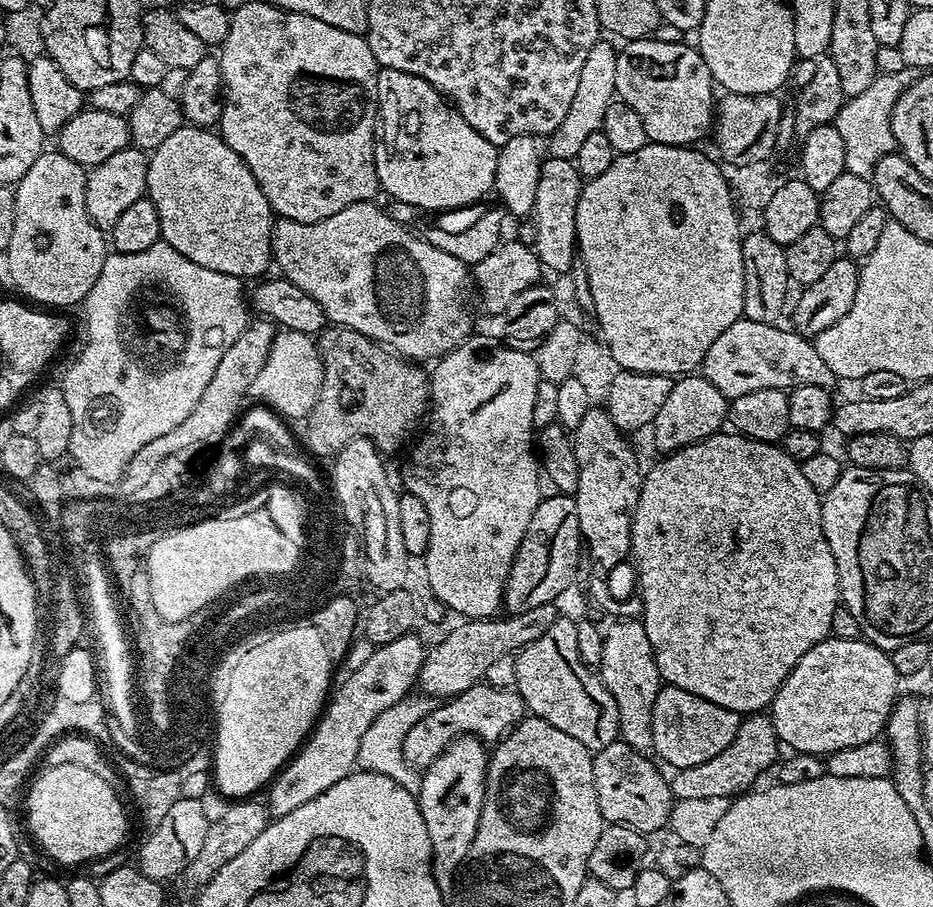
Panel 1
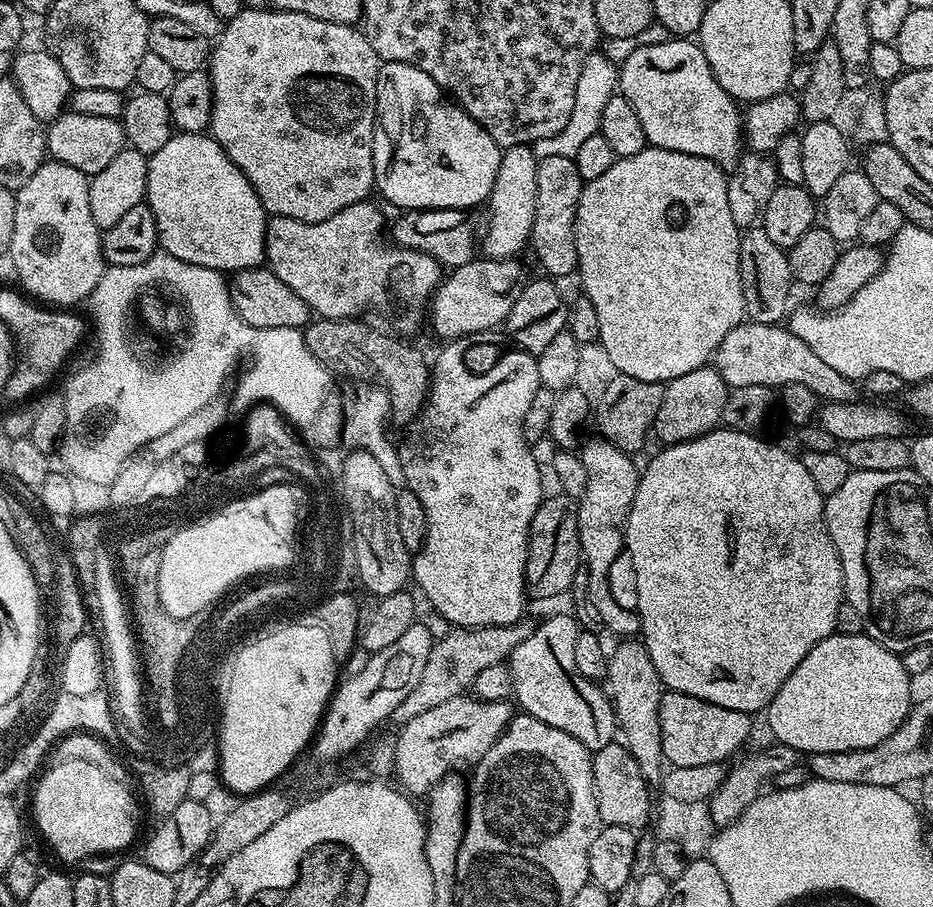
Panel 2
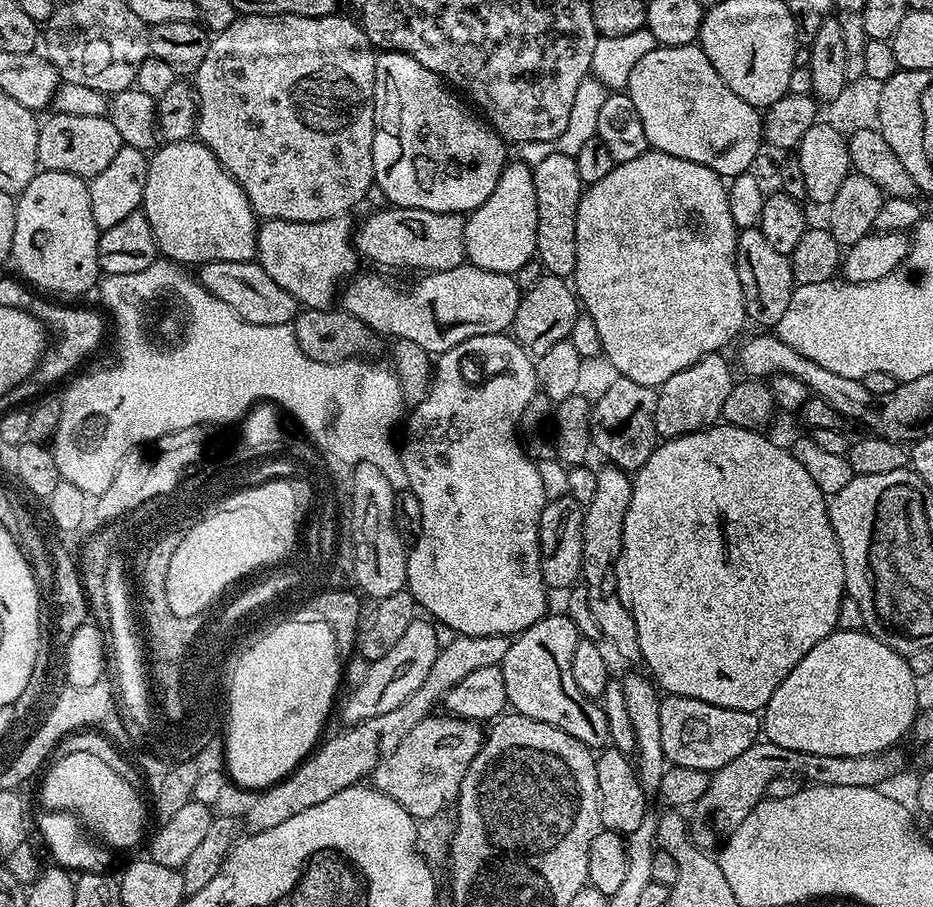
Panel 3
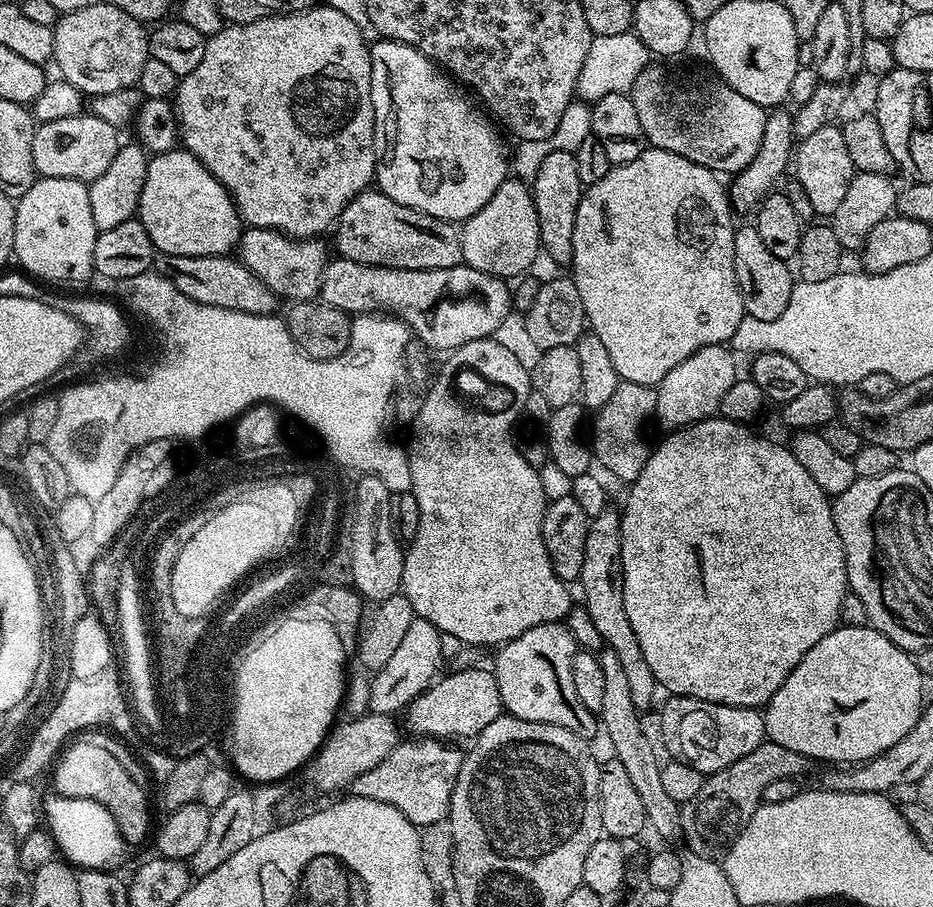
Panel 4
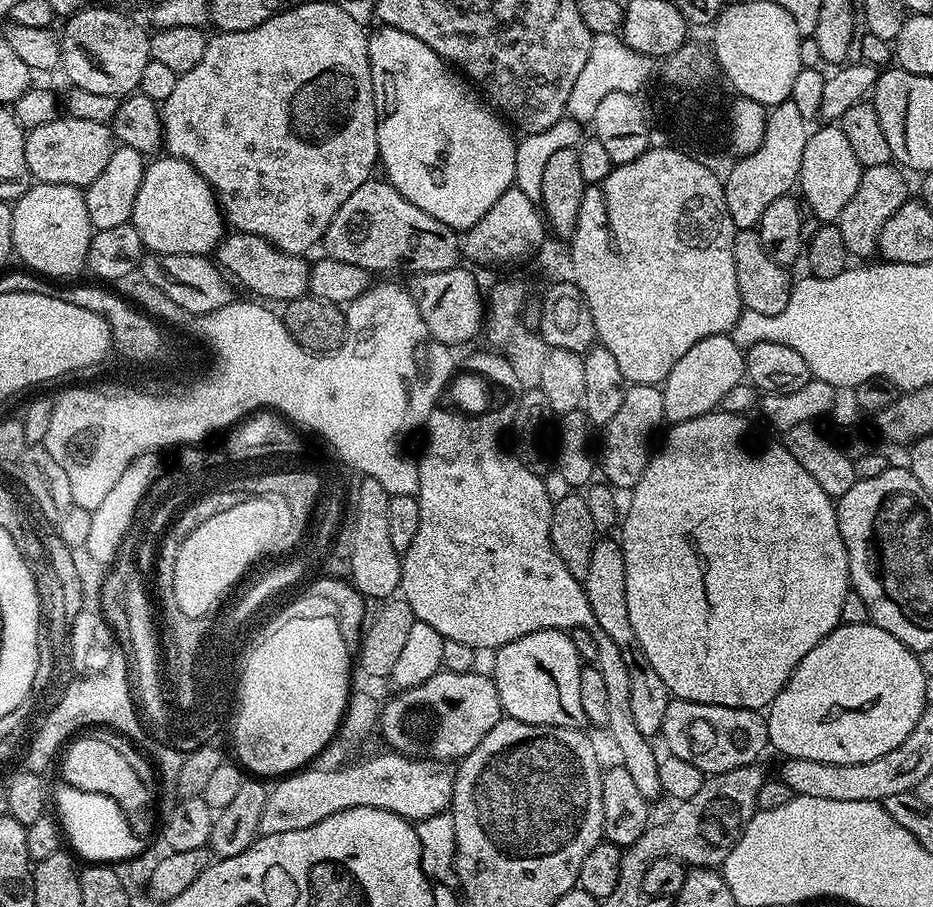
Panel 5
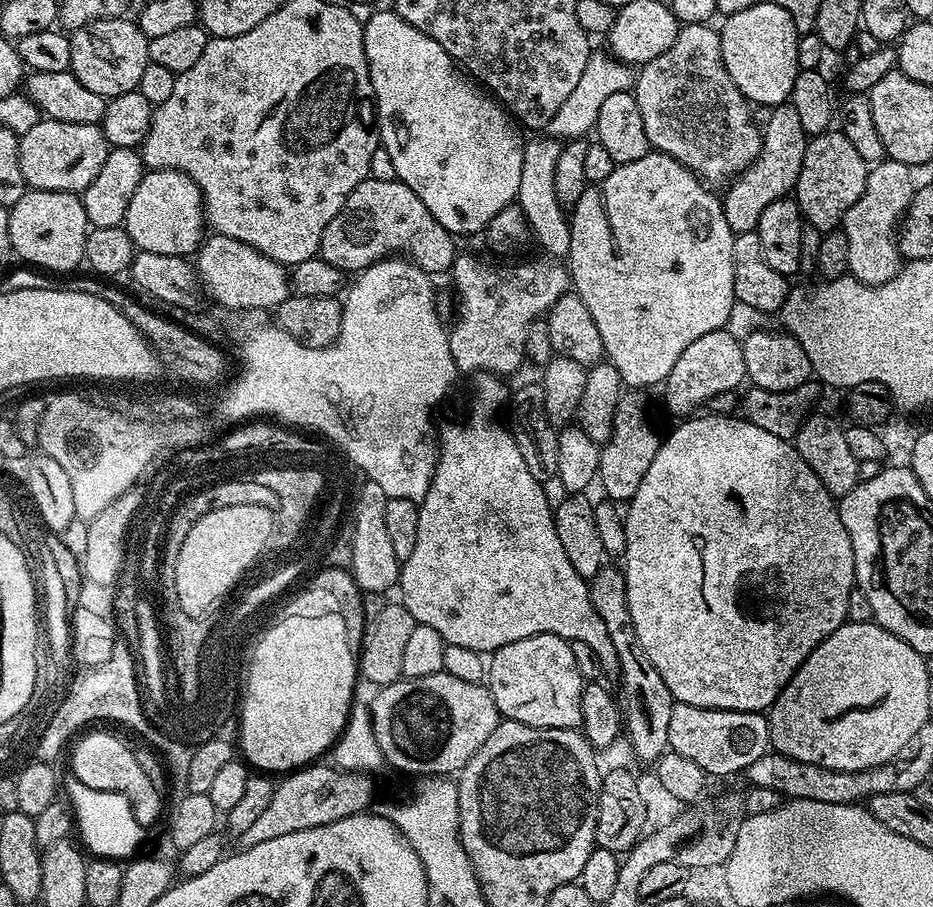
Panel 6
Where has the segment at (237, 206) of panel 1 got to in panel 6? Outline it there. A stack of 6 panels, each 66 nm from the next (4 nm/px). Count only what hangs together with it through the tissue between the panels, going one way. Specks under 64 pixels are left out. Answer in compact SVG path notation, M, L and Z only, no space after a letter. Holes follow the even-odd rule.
M153 168L145 171L142 182L138 182L138 190L134 190L134 198L130 198L122 226L139 251L188 258L206 236L204 199L186 174L169 168Z

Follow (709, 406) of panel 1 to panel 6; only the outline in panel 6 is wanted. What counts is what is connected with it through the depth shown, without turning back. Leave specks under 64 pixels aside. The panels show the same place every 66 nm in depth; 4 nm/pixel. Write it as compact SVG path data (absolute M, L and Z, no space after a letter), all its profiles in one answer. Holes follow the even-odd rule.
M719 328L710 334L702 334L702 338L690 342L690 346L682 350L678 362L674 362L674 370L670 370L662 385L664 400L676 418L688 418L703 409L714 394L736 392L739 384L745 383L747 375L743 343L724 328Z

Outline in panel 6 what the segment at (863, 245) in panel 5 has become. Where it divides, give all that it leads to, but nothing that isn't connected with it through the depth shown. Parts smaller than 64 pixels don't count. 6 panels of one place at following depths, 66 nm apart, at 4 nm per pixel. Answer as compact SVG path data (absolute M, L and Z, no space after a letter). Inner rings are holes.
M881 160L869 171L862 198L858 198L858 202L854 202L850 210L846 210L842 230L850 246L848 272L864 284L885 284L900 273L902 257L898 243L898 225L912 201L912 172L909 165L897 160Z

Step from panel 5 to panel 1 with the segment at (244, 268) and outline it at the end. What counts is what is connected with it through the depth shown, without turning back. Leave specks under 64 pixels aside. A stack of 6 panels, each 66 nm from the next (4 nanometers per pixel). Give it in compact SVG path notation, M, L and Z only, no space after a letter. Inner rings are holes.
M367 200L366 202L354 202L354 206L346 206L346 210L338 210L338 214L330 214L330 218L322 218L322 222L314 222L313 224L307 224L306 222L294 222L293 220L286 220L283 218L277 219L272 226L272 254L274 257L275 267L280 267L279 275L283 279L294 282L294 286L298 286L298 290L306 290L306 294L310 294L310 298L314 298L314 302L318 302L318 306L322 306L324 311L324 319L329 325L339 326L341 328L349 328L350 330L358 330L358 334L366 334L366 338L373 340L375 344L380 344L383 348L388 349L389 352L396 353L397 356L411 360L413 362L435 362L440 357L447 354L447 352L453 352L457 346L465 343L473 335L474 329L472 329L472 312L468 309L468 288L470 292L470 268L469 265L464 264L458 258L454 258L454 254L446 254L446 250L438 250L438 246L434 246L423 235L415 236L412 232L407 232L398 221L392 216L387 216L382 209L379 208L379 203Z

